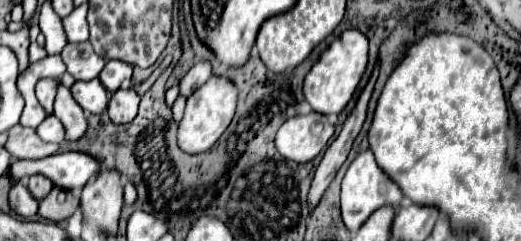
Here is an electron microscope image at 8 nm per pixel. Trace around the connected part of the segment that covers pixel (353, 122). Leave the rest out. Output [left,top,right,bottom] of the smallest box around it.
[309,68,377,206]

